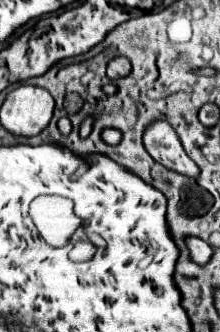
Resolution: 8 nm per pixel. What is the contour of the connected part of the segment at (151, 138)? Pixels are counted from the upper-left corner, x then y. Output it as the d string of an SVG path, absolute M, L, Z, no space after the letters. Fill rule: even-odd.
M153 122L145 130L143 144L145 144L145 150L165 168L189 177L199 175L197 164L185 154L175 130L167 122Z

